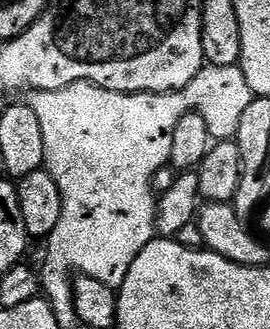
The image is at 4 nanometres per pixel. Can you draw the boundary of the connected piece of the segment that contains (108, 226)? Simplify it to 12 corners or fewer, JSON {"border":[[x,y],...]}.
{"border":[[235,64],[177,92],[81,80],[28,93],[63,214],[39,268],[119,286],[155,239],[153,179],[179,118],[236,137]]}

